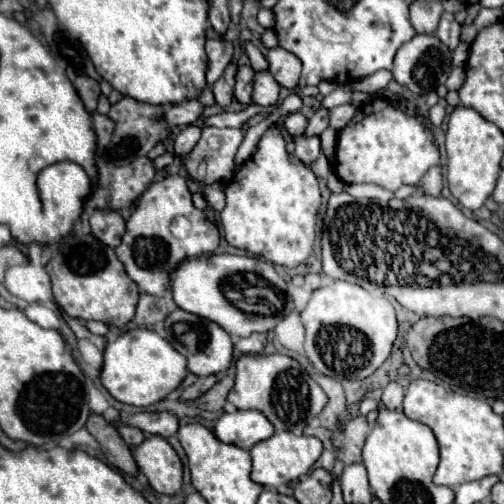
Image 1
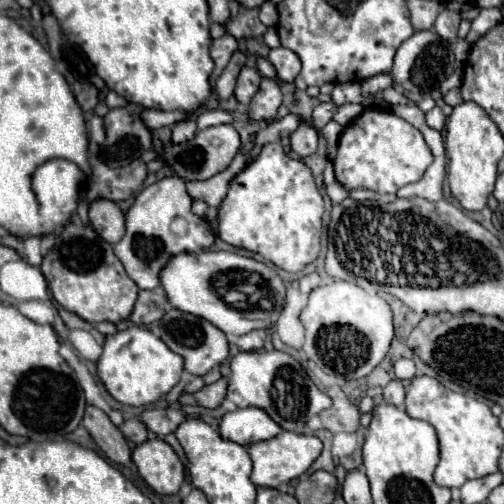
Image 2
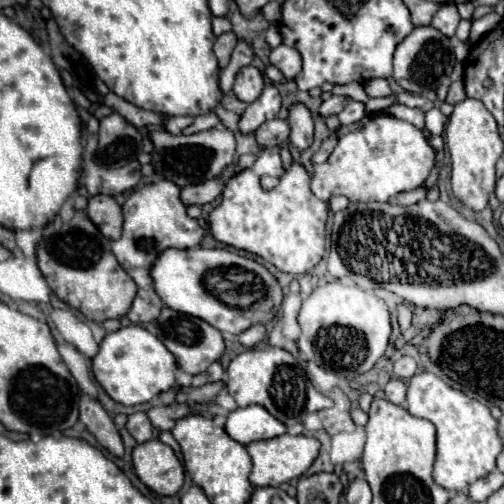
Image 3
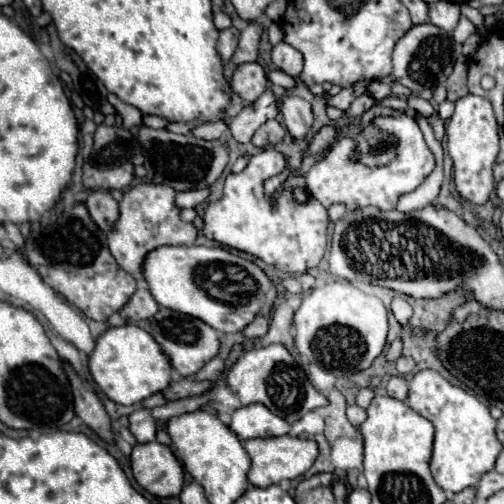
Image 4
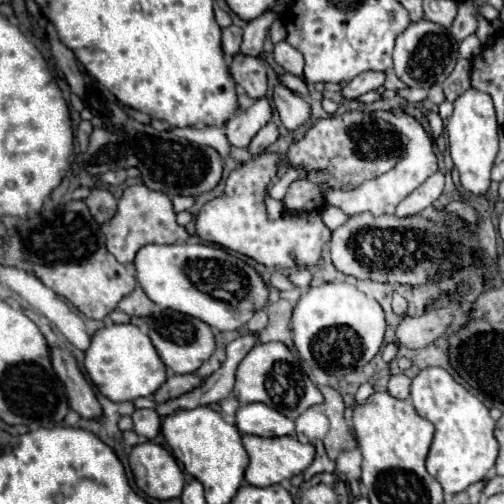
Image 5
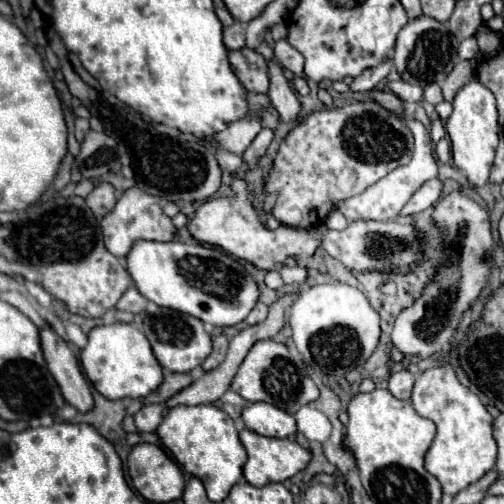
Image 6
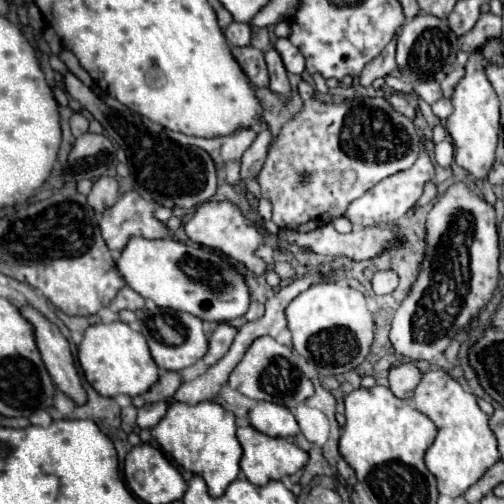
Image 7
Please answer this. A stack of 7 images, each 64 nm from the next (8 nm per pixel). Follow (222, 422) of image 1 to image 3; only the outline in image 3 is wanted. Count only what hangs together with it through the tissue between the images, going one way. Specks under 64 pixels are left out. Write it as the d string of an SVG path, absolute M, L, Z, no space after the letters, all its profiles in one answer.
M254 404L246 408L236 408L234 412L230 412L224 430L236 442L248 444L254 440L282 436L286 434L288 428L280 420L276 420L264 406Z

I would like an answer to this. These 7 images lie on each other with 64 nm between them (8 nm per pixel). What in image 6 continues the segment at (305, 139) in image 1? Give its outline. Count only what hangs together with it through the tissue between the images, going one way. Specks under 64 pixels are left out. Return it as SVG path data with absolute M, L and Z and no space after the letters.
M276 58L268 60L268 70L270 70L268 96L270 96L272 104L276 106L282 120L296 120L300 116L300 102Z

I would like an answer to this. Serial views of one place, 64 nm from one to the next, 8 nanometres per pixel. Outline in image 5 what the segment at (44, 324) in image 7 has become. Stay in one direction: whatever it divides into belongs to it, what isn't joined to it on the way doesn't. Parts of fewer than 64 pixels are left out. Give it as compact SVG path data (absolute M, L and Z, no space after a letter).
M50 346L50 362L54 374L62 380L70 408L76 410L82 418L98 418L102 414L100 404L96 402L94 390L88 386L84 374L80 372L76 358L58 346Z

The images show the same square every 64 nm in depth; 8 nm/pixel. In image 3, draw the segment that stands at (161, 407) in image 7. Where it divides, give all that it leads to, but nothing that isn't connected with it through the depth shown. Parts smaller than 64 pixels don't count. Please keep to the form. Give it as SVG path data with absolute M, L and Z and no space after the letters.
M136 412L136 414L128 416L126 428L128 428L128 432L134 436L136 442L148 442L148 440L152 440L154 428L152 428L146 412Z

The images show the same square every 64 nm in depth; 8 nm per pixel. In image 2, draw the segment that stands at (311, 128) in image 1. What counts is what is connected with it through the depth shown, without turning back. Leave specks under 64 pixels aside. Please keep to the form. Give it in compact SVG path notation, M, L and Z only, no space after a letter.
M322 102L314 108L314 114L312 114L312 124L314 128L322 128L334 114L336 114L336 104L334 102Z

